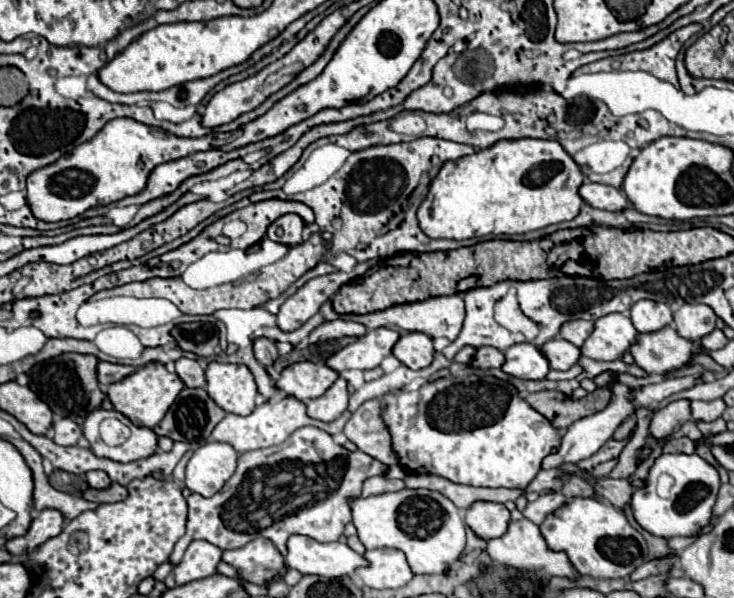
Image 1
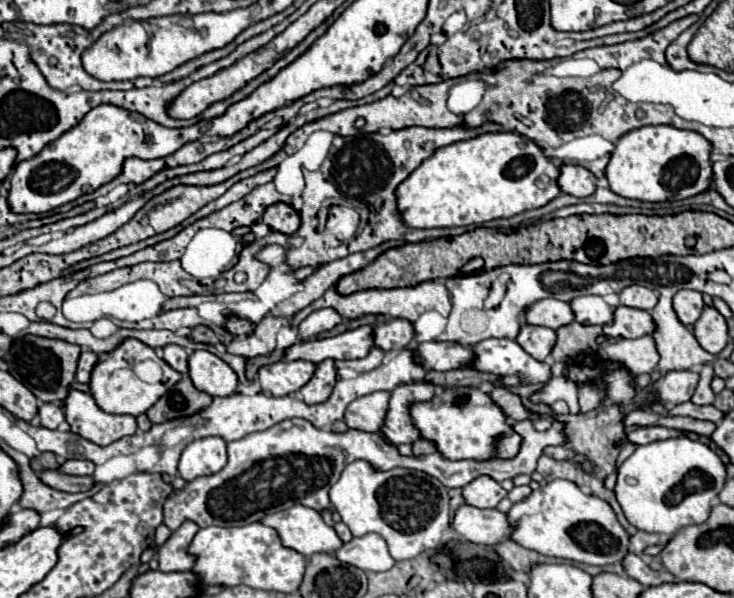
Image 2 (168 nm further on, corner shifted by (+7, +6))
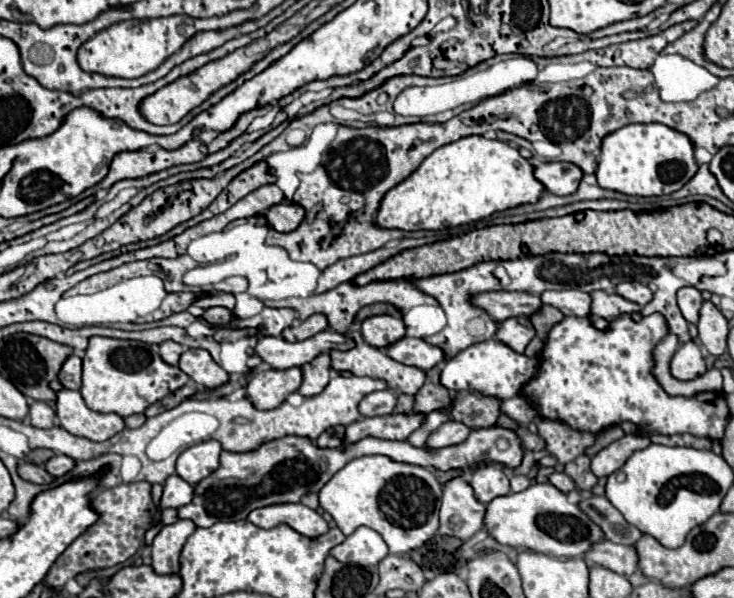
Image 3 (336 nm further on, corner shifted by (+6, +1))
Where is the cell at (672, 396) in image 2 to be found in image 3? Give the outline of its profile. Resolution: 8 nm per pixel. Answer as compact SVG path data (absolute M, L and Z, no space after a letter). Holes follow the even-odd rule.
M695 339L677 347L677 351L671 359L673 377L687 381L687 379L695 379L695 377L703 375L705 371L707 371L707 367L705 367L705 359L701 355L701 345Z

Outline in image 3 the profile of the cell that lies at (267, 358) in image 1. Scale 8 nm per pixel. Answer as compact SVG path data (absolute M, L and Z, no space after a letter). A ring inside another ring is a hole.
M209 307L209 309L203 311L201 317L207 319L207 323L213 325L213 327L225 327L225 325L231 323L233 313L229 309L225 309L225 307Z

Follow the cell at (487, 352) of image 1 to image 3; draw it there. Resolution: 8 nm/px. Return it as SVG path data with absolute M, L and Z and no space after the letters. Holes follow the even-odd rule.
M401 337L399 341L387 345L385 353L399 363L415 365L421 367L423 371L435 367L443 359L443 351L439 347L433 347L423 339L413 339L413 337Z

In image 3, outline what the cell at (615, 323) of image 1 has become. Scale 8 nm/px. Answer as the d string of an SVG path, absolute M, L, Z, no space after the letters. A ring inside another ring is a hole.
M577 289L543 291L541 301L557 307L563 315L575 315L575 317L589 315L589 295Z

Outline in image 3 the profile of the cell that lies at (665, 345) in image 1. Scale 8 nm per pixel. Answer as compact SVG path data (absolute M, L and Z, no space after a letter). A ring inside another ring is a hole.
M591 291L591 313L603 319L615 319L621 313L633 313L641 311L641 307L633 301L623 299L617 293L607 293L607 291Z

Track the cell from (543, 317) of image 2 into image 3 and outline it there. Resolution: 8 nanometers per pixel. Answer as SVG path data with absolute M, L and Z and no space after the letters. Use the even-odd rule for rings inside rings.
M487 291L471 297L475 307L487 311L487 315L495 321L505 321L509 317L529 317L537 307L541 307L541 299L527 293L509 293L509 291Z

